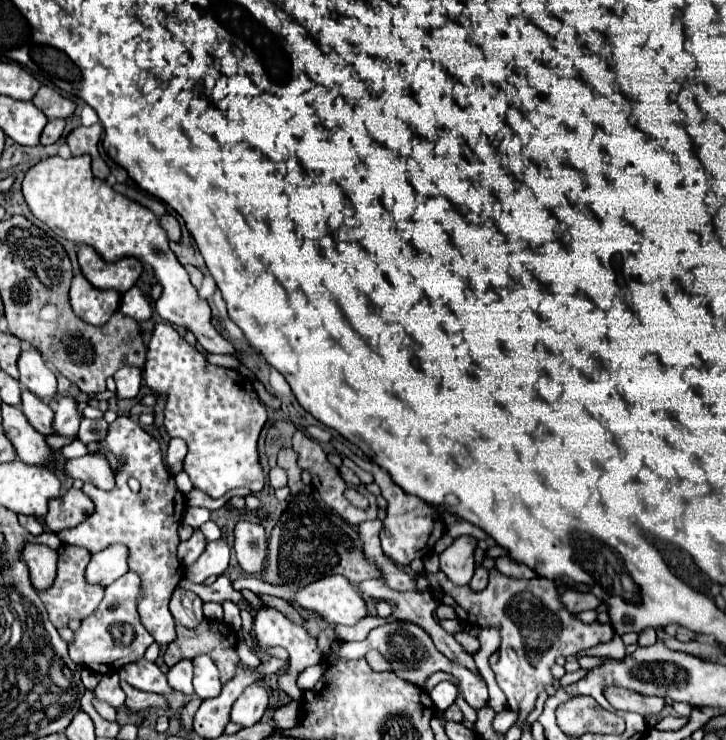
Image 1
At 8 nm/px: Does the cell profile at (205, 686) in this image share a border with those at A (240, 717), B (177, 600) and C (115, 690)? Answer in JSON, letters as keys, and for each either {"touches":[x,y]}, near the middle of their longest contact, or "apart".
{"A":"apart","B":"apart","C":"apart"}

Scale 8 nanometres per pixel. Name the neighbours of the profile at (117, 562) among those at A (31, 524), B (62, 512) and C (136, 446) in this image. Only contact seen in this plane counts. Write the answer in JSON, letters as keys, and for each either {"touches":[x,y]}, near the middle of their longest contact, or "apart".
{"A":"apart","B":"apart","C":{"touches":[117,542]}}

